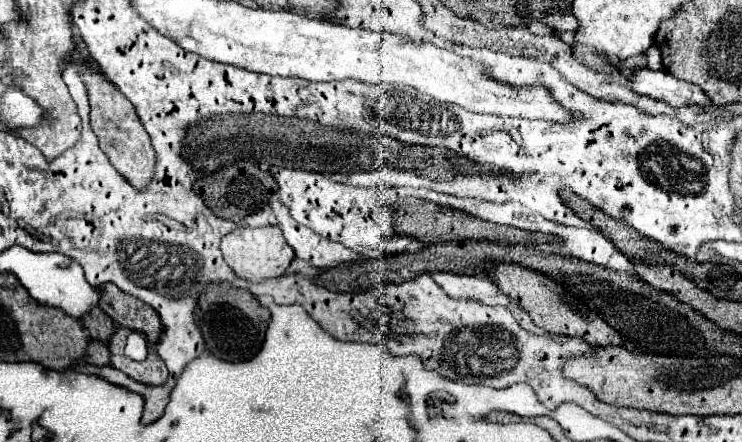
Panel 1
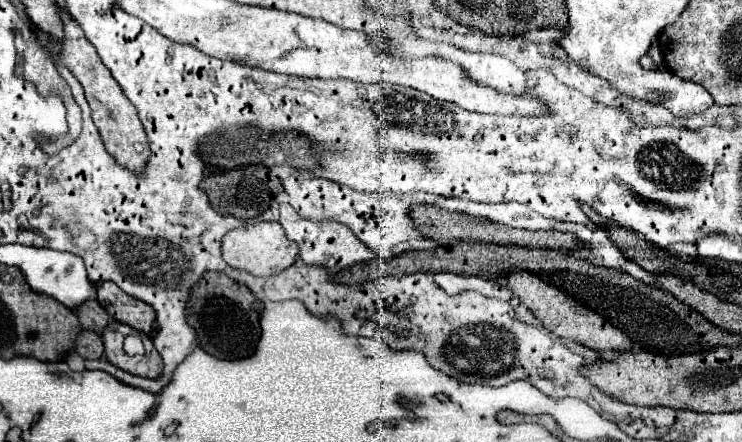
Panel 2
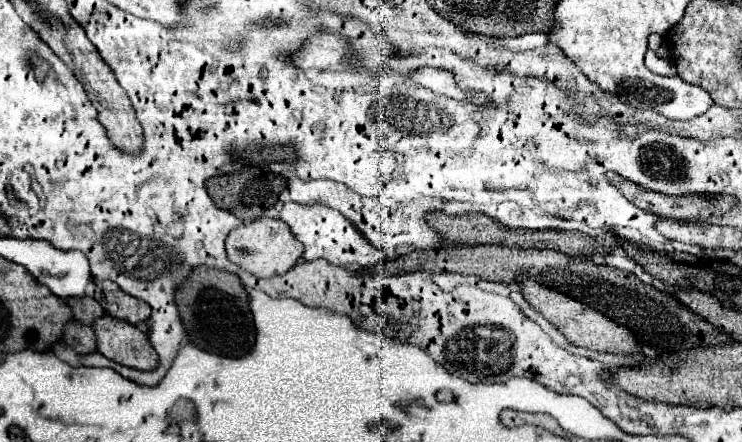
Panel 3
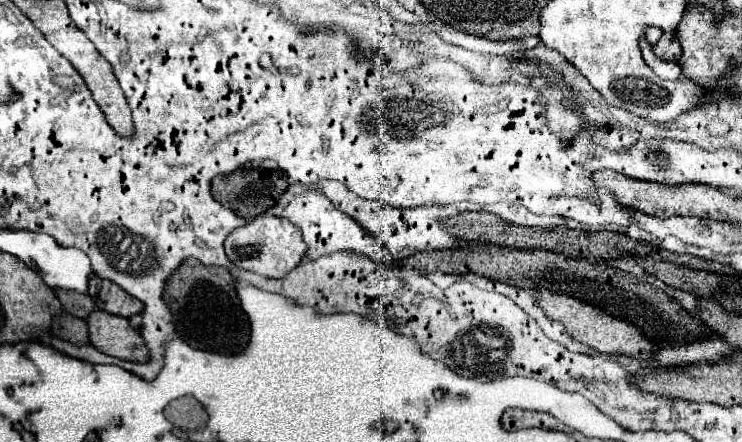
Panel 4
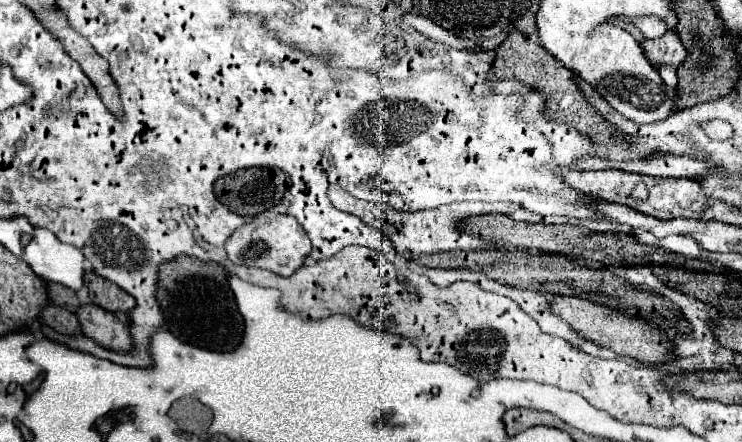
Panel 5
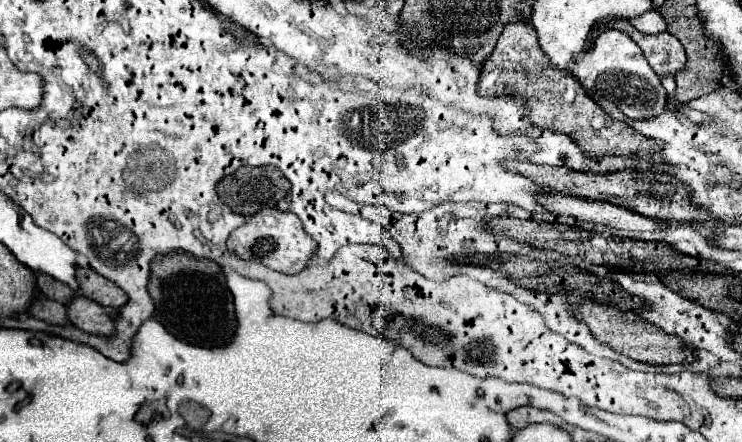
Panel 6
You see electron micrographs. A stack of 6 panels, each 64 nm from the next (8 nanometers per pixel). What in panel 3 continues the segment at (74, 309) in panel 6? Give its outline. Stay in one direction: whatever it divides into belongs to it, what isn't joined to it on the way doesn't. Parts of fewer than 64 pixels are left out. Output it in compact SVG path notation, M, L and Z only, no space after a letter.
M102 316L94 322L94 334L98 342L98 352L106 358L120 362L124 366L152 370L158 364L158 356L148 342L146 330L132 326L124 320Z

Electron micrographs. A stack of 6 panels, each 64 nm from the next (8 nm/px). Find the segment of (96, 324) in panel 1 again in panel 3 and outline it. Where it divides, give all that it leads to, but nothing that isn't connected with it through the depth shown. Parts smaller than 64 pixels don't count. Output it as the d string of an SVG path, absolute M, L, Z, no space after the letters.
M84 296L84 298L66 298L66 304L68 308L74 312L74 318L82 324L88 324L92 326L92 322L100 316L104 316L104 310L102 306L90 298L90 296Z

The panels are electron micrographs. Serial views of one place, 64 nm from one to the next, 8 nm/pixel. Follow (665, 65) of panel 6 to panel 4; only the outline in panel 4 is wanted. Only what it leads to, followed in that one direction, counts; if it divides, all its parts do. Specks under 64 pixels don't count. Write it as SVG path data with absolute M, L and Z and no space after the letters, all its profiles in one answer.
M664 32L662 38L652 46L652 52L662 58L662 60L670 60L670 62L678 62L682 56L682 46L678 44L678 38L672 32Z

